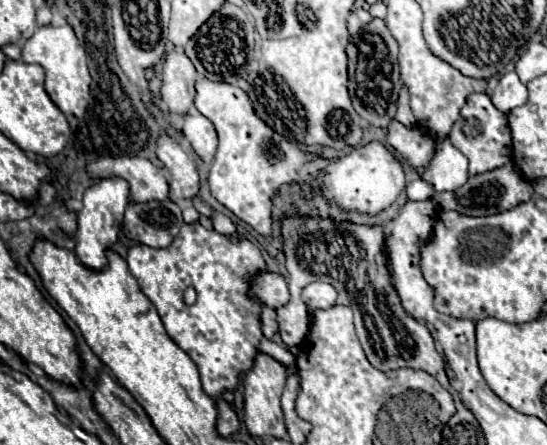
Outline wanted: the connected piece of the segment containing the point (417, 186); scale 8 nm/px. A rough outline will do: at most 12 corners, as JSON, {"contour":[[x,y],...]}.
{"contour":[[422,179],[408,183],[408,199],[430,199],[434,191]]}

